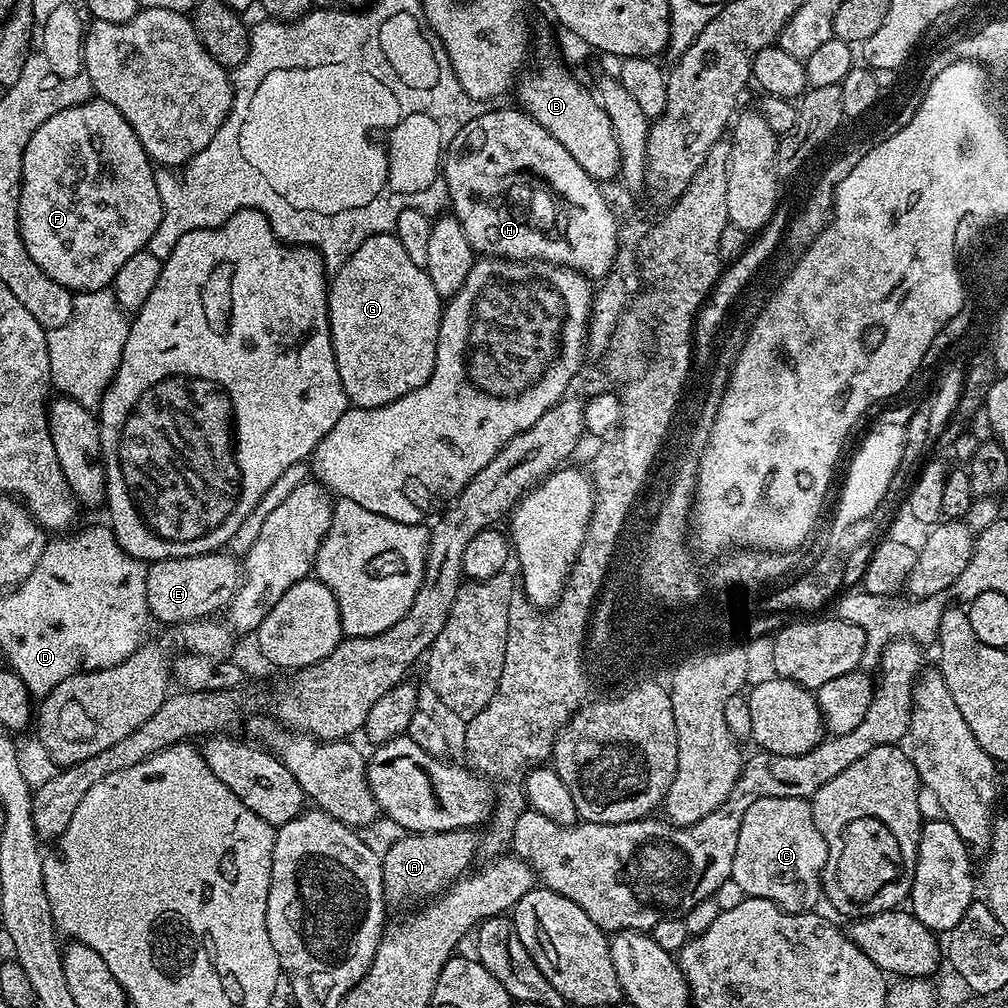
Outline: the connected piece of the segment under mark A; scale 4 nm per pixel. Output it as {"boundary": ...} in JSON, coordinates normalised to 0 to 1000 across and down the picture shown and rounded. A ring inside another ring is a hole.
{"boundary":[[[451,821],[445,825],[415,825],[398,830],[385,842],[380,842],[377,855],[381,891],[386,898],[413,899],[428,894],[461,868],[469,860],[468,852],[474,849],[474,829],[467,821]]]}

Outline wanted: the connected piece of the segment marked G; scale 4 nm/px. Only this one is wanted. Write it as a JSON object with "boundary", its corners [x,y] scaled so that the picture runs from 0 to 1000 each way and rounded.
{"boundary":[[[380,230],[374,234],[363,236],[351,252],[338,266],[328,275],[325,284],[325,318],[327,319],[327,331],[331,343],[331,359],[335,363],[335,375],[339,375],[339,387],[343,387],[346,402],[355,405],[378,405],[411,387],[415,387],[427,375],[433,358],[433,348],[437,338],[437,315],[438,313],[438,296],[435,288],[431,288],[431,280],[427,280],[425,269],[414,264],[403,252],[399,240],[389,230]]]}

